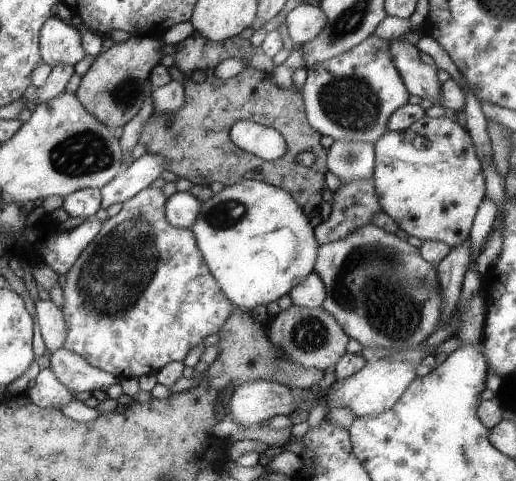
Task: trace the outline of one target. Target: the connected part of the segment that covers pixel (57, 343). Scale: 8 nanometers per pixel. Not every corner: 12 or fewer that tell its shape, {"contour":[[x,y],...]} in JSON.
{"contour":[[50,300],[34,305],[39,332],[50,352],[64,343],[63,313]]}

